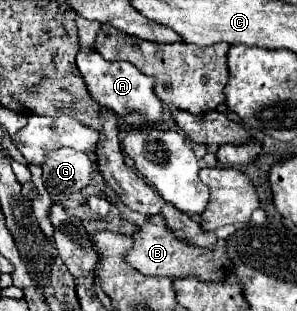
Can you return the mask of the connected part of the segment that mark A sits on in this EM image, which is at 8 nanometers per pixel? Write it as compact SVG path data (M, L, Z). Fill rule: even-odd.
M79 52L77 68L89 88L89 94L117 116L125 118L129 112L139 112L145 122L161 122L163 106L153 92L153 78L139 72L131 62L107 62L99 52Z

